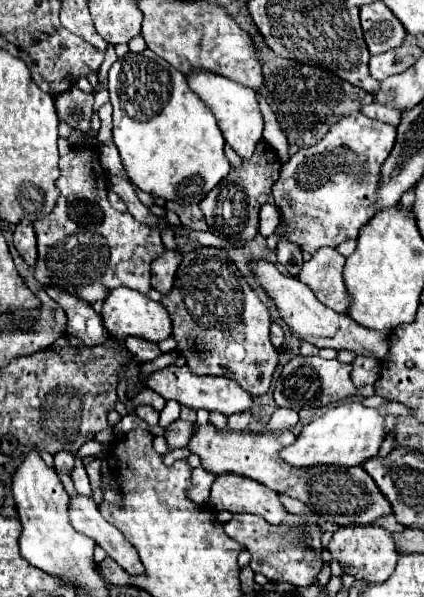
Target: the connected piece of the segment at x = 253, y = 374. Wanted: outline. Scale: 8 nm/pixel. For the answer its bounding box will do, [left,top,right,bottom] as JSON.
[160,248,278,398]

